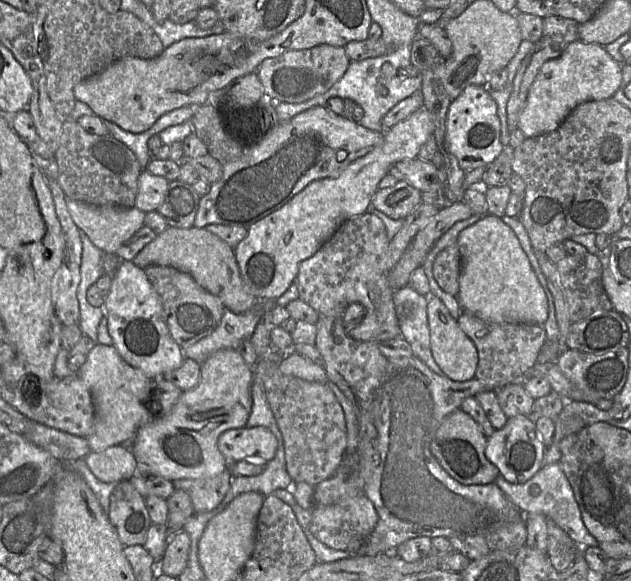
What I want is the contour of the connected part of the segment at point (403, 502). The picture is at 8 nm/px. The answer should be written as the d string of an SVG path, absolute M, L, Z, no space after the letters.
M414 355L388 360L370 407L377 438L373 470L364 488L364 494L377 512L377 525L358 553L335 550L316 538L307 538L317 562L393 554L401 543L412 538L465 537L493 522L525 518L525 514L546 516L579 546L597 546L596 539L583 523L572 487L558 462L541 467L531 479L521 484L512 484L499 475L493 483L463 485L454 480L432 455L430 443L443 419L460 408L465 398L485 390L489 388L475 378L454 381L440 376Z

